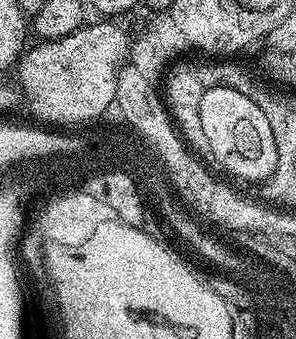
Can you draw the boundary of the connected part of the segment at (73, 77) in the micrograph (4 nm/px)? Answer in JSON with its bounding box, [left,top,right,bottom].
[16,19,132,127]

